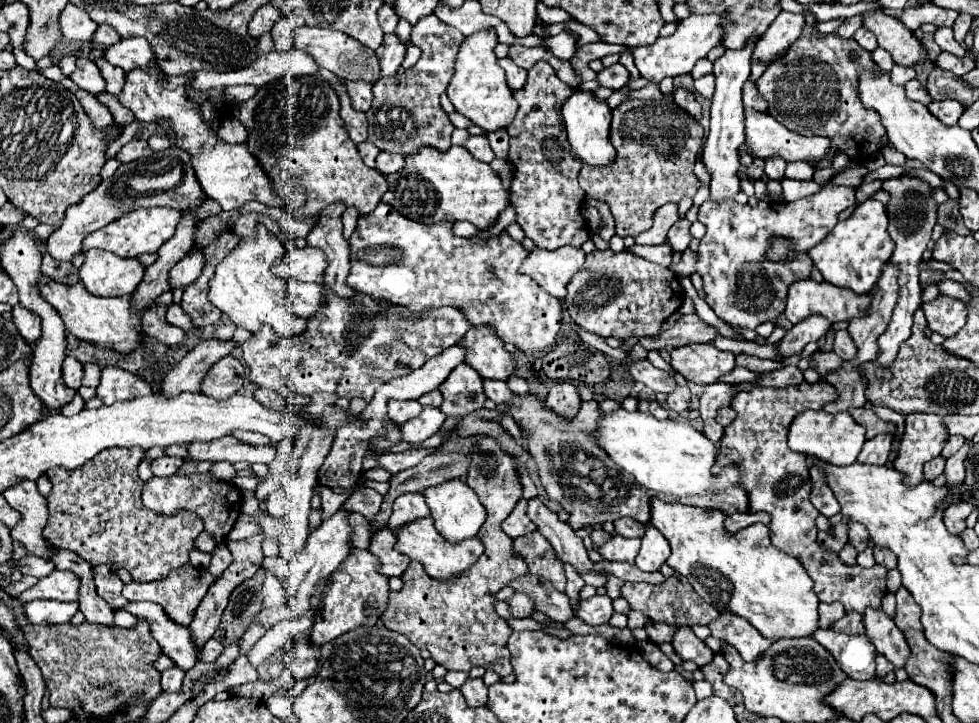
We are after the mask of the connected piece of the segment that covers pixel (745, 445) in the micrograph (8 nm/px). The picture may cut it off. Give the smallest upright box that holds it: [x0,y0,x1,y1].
[718,380,886,612]

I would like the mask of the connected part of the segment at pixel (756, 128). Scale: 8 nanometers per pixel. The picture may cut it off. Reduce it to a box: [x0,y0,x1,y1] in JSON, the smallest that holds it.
[742,108,830,166]

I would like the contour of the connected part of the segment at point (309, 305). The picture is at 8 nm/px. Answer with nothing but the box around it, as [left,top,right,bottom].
[286,280,322,318]

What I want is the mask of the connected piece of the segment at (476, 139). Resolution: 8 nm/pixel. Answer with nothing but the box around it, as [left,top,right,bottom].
[464,136,496,162]

